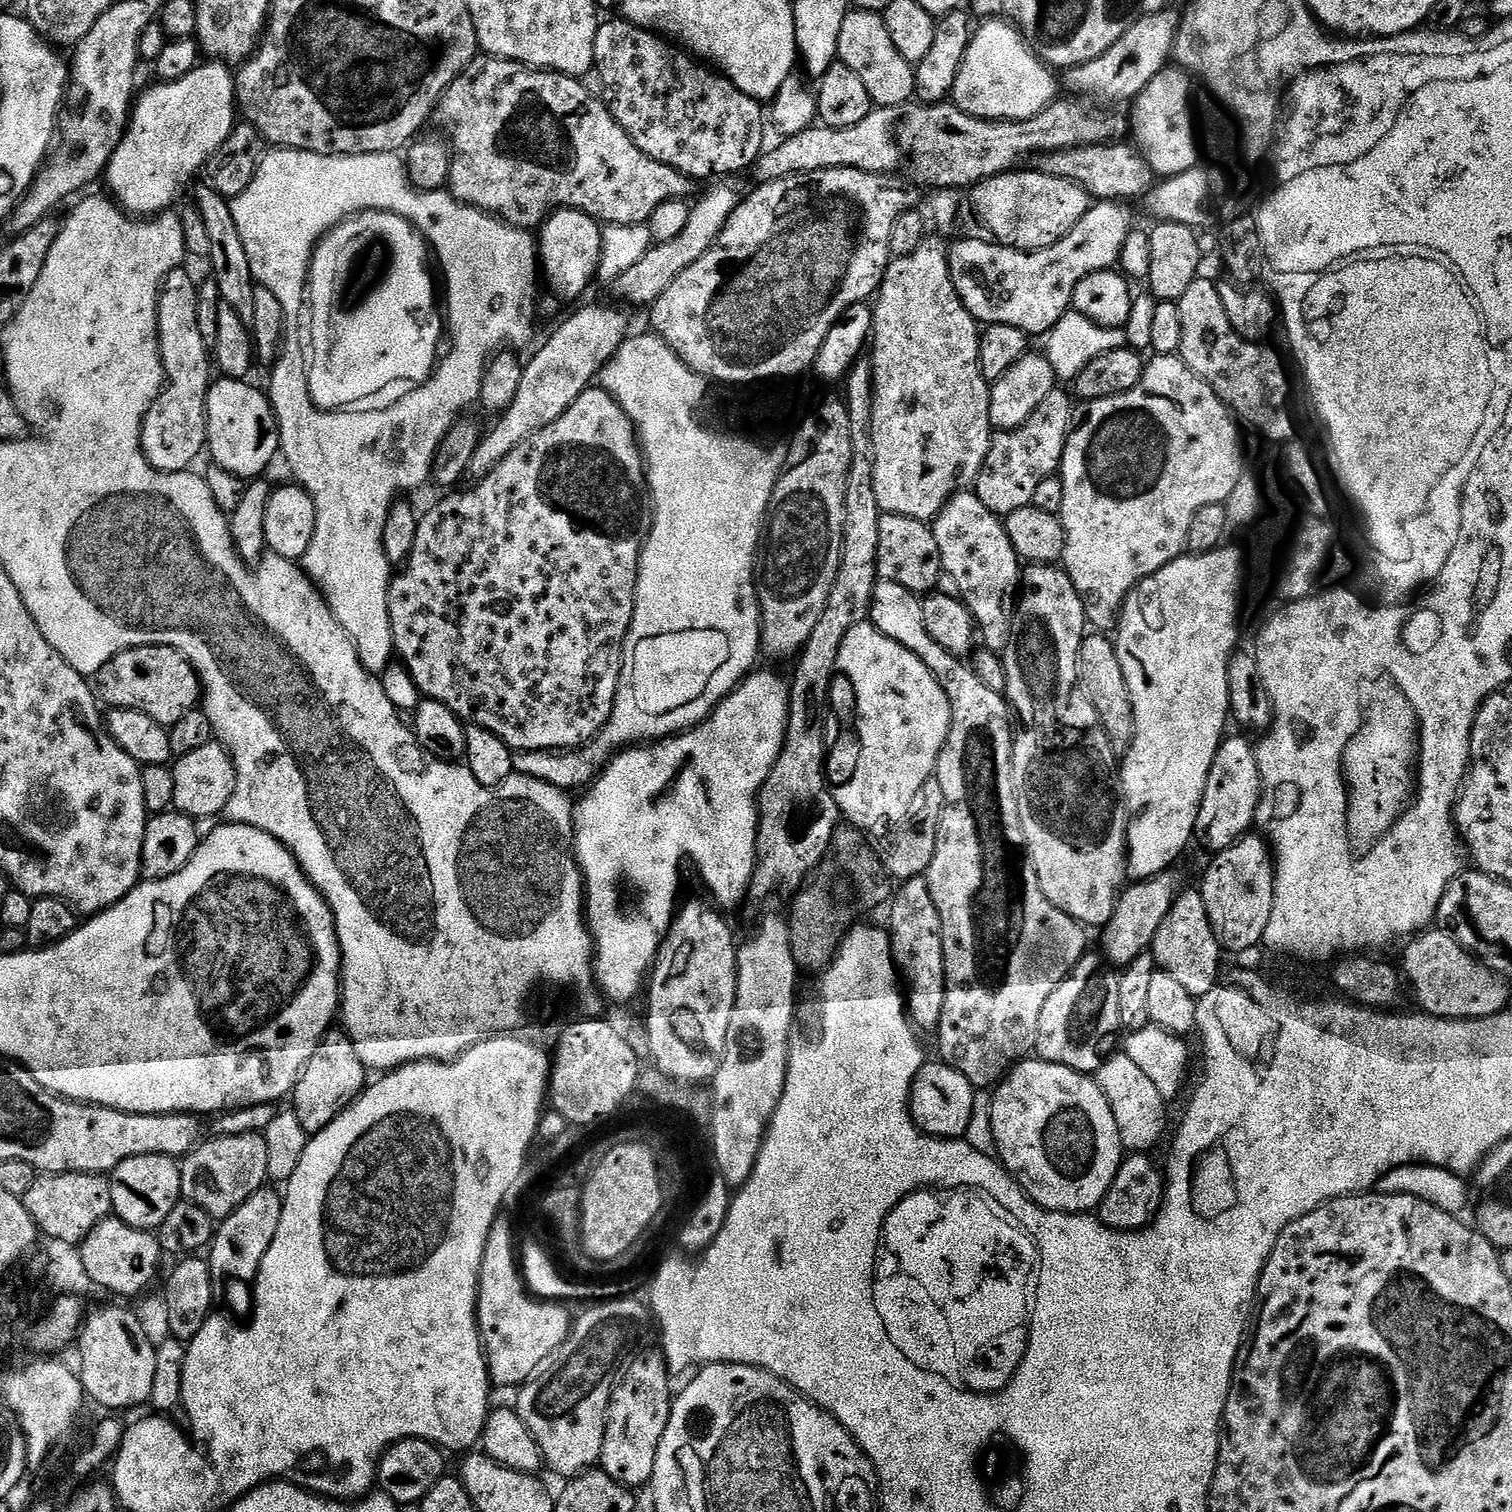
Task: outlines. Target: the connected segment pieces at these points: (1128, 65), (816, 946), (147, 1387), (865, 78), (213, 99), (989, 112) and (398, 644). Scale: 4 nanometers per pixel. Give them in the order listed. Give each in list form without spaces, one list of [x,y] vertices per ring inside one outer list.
[[[1165,10],[1163,12],[1150,12],[1133,19],[1129,29],[1126,30],[1118,42],[1114,46],[1110,46],[1110,50],[1106,50],[1106,54],[1102,54],[1102,58],[1094,58],[1094,62],[1086,62],[1077,68],[1067,69],[1063,73],[1064,80],[1068,83],[1069,93],[1075,94],[1080,98],[1092,98],[1088,96],[1117,96],[1120,100],[1131,101],[1141,92],[1150,82],[1150,78],[1154,78],[1154,74],[1161,72],[1169,63],[1172,56],[1172,47],[1176,44],[1176,33],[1180,30],[1181,13],[1173,10]]]
[[[841,822],[837,824],[830,844],[826,848],[823,860],[808,872],[808,876],[801,888],[793,895],[792,916],[789,915],[791,930],[791,953],[794,954],[795,964],[799,971],[821,973],[832,963],[839,951],[840,942],[847,935],[851,927],[857,925],[860,916],[854,906],[844,906],[832,898],[834,878],[849,872],[854,878],[864,878],[862,899],[859,906],[870,912],[892,900],[894,882],[888,875],[887,867],[879,853],[870,846],[867,835],[852,825]]]
[[[100,1308],[97,1312],[89,1311],[82,1325],[82,1331],[78,1337],[78,1345],[80,1344],[80,1368],[78,1367],[78,1375],[80,1381],[84,1383],[84,1391],[89,1401],[97,1400],[102,1407],[108,1408],[104,1410],[116,1410],[112,1408],[136,1408],[139,1404],[147,1405],[152,1399],[152,1391],[154,1390],[154,1358],[156,1357],[156,1344],[154,1340],[144,1333],[144,1324],[131,1312],[128,1308]]]
[[[849,11],[842,22],[842,34],[838,34],[839,63],[850,66],[858,79],[866,85],[873,105],[878,108],[909,103],[916,95],[916,70],[898,54],[894,42],[890,42],[890,30],[886,30],[883,15],[876,12]]]
[[[224,62],[204,63],[192,68],[184,77],[156,82],[149,92],[141,91],[131,109],[124,137],[114,150],[112,161],[108,163],[106,181],[112,191],[111,199],[133,217],[155,218],[169,211],[173,207],[172,203],[183,194],[184,187],[195,178],[196,171],[199,168],[201,171],[207,165],[208,159],[222,146],[222,142],[226,142],[237,123],[238,105],[233,69]]]
[[[992,18],[975,29],[954,82],[951,103],[979,120],[1025,120],[1057,99],[1056,80],[1015,24]]]
[[[589,386],[589,387],[588,387],[588,389],[586,389],[586,391],[585,391],[585,392],[583,392],[583,393],[582,393],[582,394],[581,394],[581,395],[580,395],[580,396],[579,396],[579,398],[578,398],[578,399],[576,399],[576,401],[574,401],[574,403],[572,403],[572,404],[571,404],[571,406],[569,406],[569,408],[568,408],[568,409],[567,409],[567,410],[566,410],[566,414],[562,414],[562,418],[558,418],[558,419],[557,419],[557,420],[555,420],[555,421],[554,421],[554,422],[550,422],[550,426],[546,426],[546,427],[545,427],[545,428],[543,428],[543,429],[542,429],[542,430],[538,430],[538,431],[537,431],[537,432],[535,432],[535,434],[534,434],[534,435],[533,435],[533,436],[531,436],[531,437],[530,437],[530,439],[529,439],[529,440],[523,440],[523,442],[522,442],[522,443],[520,443],[520,445],[518,445],[518,447],[517,447],[517,448],[512,448],[512,449],[510,449],[510,451],[508,451],[508,452],[507,452],[507,453],[506,453],[506,454],[505,454],[505,455],[504,455],[504,457],[503,457],[503,458],[501,458],[501,460],[500,460],[500,461],[498,461],[498,462],[497,462],[497,464],[495,464],[495,465],[494,465],[494,467],[492,467],[492,468],[491,468],[491,469],[490,469],[490,470],[489,470],[489,471],[488,471],[488,472],[487,472],[487,473],[486,473],[486,474],[485,474],[485,475],[484,475],[484,476],[483,476],[483,478],[482,478],[482,479],[480,479],[480,480],[477,480],[477,481],[475,481],[475,483],[473,483],[473,484],[472,484],[472,485],[471,485],[471,486],[472,486],[472,487],[473,487],[473,488],[468,488],[468,489],[466,489],[466,490],[465,490],[465,492],[456,492],[456,491],[453,491],[453,492],[452,492],[452,493],[451,493],[451,494],[448,494],[448,495],[452,495],[452,494],[453,494],[453,496],[448,496],[448,497],[446,497],[446,498],[445,498],[445,500],[440,500],[440,501],[438,501],[438,502],[437,502],[437,504],[436,504],[436,505],[434,505],[434,506],[433,506],[433,508],[432,508],[432,509],[430,509],[430,510],[429,510],[429,512],[428,512],[428,513],[426,513],[426,514],[425,514],[425,513],[423,513],[423,515],[421,515],[421,516],[420,516],[420,525],[419,525],[419,526],[418,526],[418,534],[414,534],[414,550],[410,550],[410,558],[409,558],[409,559],[408,559],[408,561],[406,561],[406,563],[404,563],[404,565],[402,565],[402,567],[401,567],[401,568],[400,568],[400,569],[399,569],[399,571],[397,571],[397,572],[396,572],[396,573],[395,573],[395,575],[393,575],[393,577],[392,577],[392,579],[391,579],[391,581],[390,581],[390,583],[389,583],[389,585],[388,585],[388,609],[389,609],[389,610],[390,610],[390,626],[391,626],[391,627],[392,627],[392,646],[393,646],[393,649],[394,649],[394,652],[395,652],[395,655],[396,655],[396,656],[397,656],[397,657],[398,657],[398,660],[399,660],[399,663],[401,663],[401,664],[403,664],[403,665],[404,665],[404,667],[405,667],[405,668],[407,668],[407,670],[408,670],[408,673],[409,673],[409,674],[410,674],[410,678],[411,678],[411,679],[412,679],[412,681],[413,681],[413,682],[415,682],[415,683],[416,683],[416,689],[418,689],[418,690],[419,690],[419,691],[420,691],[420,694],[421,694],[421,697],[424,697],[424,698],[427,698],[427,699],[429,699],[429,700],[437,700],[437,701],[438,701],[438,702],[440,702],[440,703],[441,703],[441,704],[442,704],[442,706],[448,706],[448,707],[449,707],[449,708],[450,708],[450,710],[454,710],[454,714],[455,714],[455,715],[456,715],[456,716],[457,716],[457,717],[458,717],[458,719],[459,719],[459,720],[463,720],[463,721],[464,721],[464,723],[465,723],[465,725],[468,725],[468,726],[475,726],[475,727],[478,727],[478,728],[485,728],[485,730],[486,730],[486,731],[487,731],[487,732],[489,732],[489,733],[490,733],[490,734],[494,734],[494,735],[495,735],[495,736],[497,736],[497,738],[499,738],[499,739],[500,739],[500,740],[501,740],[501,741],[502,741],[502,743],[504,743],[504,745],[506,745],[506,747],[508,747],[508,748],[510,748],[510,749],[513,749],[513,750],[515,750],[515,751],[516,751],[516,752],[517,752],[517,753],[521,753],[521,752],[554,752],[554,751],[557,751],[557,750],[579,750],[579,749],[581,749],[581,748],[583,748],[583,747],[585,747],[585,746],[587,746],[587,745],[589,745],[589,744],[591,744],[591,743],[592,743],[592,741],[593,741],[593,740],[595,740],[595,738],[596,738],[596,736],[597,736],[597,735],[598,735],[598,733],[599,733],[599,732],[601,732],[601,730],[603,730],[603,729],[604,729],[604,727],[605,727],[605,726],[606,726],[606,722],[607,722],[607,721],[608,721],[608,719],[609,719],[609,718],[610,718],[610,714],[611,714],[611,713],[612,713],[612,707],[613,707],[613,706],[614,706],[614,702],[615,702],[615,701],[616,701],[616,691],[617,691],[617,690],[618,690],[618,686],[619,686],[619,685],[620,685],[620,666],[621,666],[621,664],[623,664],[623,663],[624,663],[624,639],[625,639],[625,638],[626,638],[626,637],[627,637],[627,636],[628,636],[628,632],[629,632],[629,630],[630,630],[630,622],[631,622],[631,621],[632,621],[632,615],[633,615],[633,614],[634,614],[634,602],[635,602],[635,601],[636,601],[636,572],[637,572],[637,571],[638,571],[638,570],[639,570],[639,568],[640,568],[640,552],[641,552],[641,550],[642,550],[642,549],[644,549],[644,542],[645,542],[645,540],[647,540],[647,538],[648,538],[648,531],[650,531],[650,530],[651,530],[651,528],[652,528],[652,509],[651,509],[651,507],[650,507],[650,497],[649,497],[649,495],[648,495],[648,493],[647,493],[647,491],[646,491],[646,465],[645,465],[645,463],[644,463],[644,458],[643,458],[643,455],[642,455],[642,445],[641,445],[641,443],[640,443],[640,441],[639,441],[639,439],[638,439],[638,428],[637,428],[637,425],[636,425],[636,424],[635,424],[635,423],[634,423],[634,421],[633,421],[633,419],[632,419],[632,417],[631,417],[631,415],[629,415],[629,413],[628,413],[628,412],[627,412],[627,411],[626,411],[626,410],[625,410],[625,408],[624,408],[624,407],[623,407],[623,406],[621,406],[621,404],[620,404],[620,402],[619,402],[619,400],[617,400],[617,399],[616,399],[616,397],[615,397],[615,396],[613,396],[613,395],[612,395],[612,393],[611,393],[611,392],[609,392],[609,391],[607,391],[607,390],[605,390],[605,389],[604,389],[604,388],[603,388],[603,387],[600,387],[600,388],[601,388],[601,389],[600,389],[600,388],[596,388],[596,387],[597,387],[597,386]]]

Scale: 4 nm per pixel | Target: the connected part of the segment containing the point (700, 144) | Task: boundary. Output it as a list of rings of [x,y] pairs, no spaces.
[[[617,18],[617,20],[610,21],[609,24],[608,21],[601,23],[599,30],[596,32],[594,58],[596,59],[594,66],[598,70],[598,74],[602,74],[602,86],[604,87],[602,99],[610,110],[612,117],[618,122],[618,126],[622,126],[622,130],[626,130],[626,134],[630,134],[630,138],[638,146],[638,150],[647,152],[648,155],[654,156],[658,162],[678,170],[681,174],[687,176],[689,180],[699,182],[699,180],[708,180],[711,176],[732,178],[735,172],[744,172],[747,168],[749,171],[755,165],[757,158],[760,157],[760,153],[765,151],[764,126],[766,130],[766,112],[761,101],[742,94],[742,90],[738,90],[738,86],[729,84],[728,79],[719,71],[705,66],[699,59],[689,55],[687,51],[673,46],[665,37],[654,32],[647,32],[645,28],[640,28],[637,24],[629,24],[623,18]]]

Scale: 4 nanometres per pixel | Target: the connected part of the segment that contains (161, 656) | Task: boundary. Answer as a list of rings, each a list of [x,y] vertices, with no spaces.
[[[157,644],[119,652],[102,666],[94,684],[99,699],[105,705],[108,703],[109,709],[138,710],[165,726],[174,725],[186,714],[197,711],[202,700],[200,677],[192,663],[178,650]]]

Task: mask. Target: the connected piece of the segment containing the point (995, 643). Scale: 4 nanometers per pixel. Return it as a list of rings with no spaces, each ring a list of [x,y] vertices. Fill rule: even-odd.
[[[965,490],[949,500],[930,527],[934,542],[938,542],[943,575],[954,578],[956,591],[970,610],[983,647],[997,654],[1007,652],[1014,635],[1014,609],[1022,584],[1022,561],[1012,548],[1004,520],[982,506],[975,491]]]

